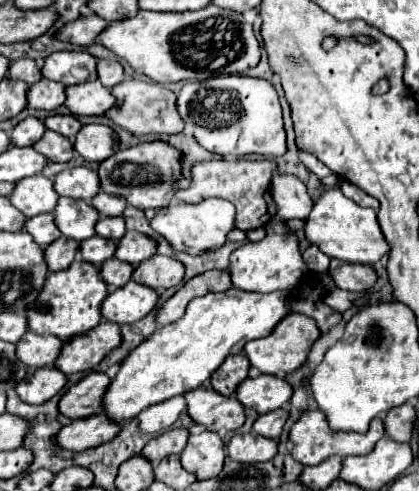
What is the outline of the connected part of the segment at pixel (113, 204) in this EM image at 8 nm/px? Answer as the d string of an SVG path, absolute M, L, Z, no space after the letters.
M99 192L97 196L93 196L91 206L101 214L101 216L121 216L127 202L121 196L109 196L105 192Z

